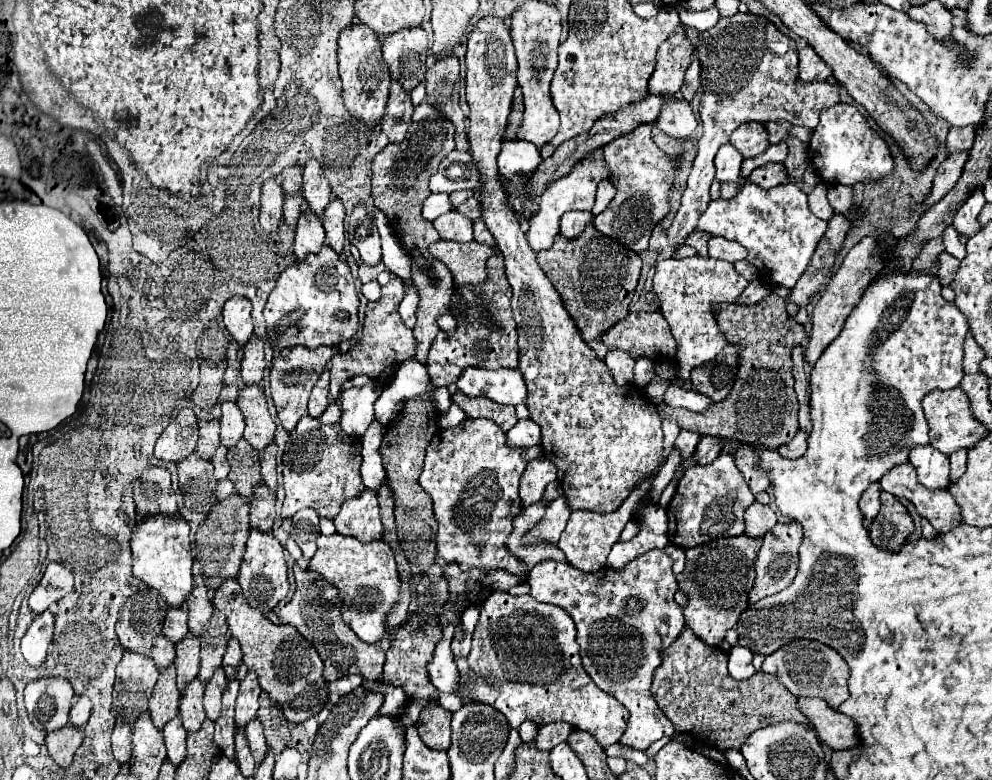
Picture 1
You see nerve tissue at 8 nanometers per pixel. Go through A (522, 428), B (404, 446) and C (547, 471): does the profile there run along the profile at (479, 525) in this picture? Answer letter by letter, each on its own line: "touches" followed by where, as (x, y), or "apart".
A: touches (511, 446)
B: touches (429, 494)
C: touches (519, 484)

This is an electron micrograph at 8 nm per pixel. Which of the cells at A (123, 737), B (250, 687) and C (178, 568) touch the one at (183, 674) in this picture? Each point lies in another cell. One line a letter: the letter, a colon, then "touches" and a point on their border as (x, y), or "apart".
A: apart
B: apart
C: apart

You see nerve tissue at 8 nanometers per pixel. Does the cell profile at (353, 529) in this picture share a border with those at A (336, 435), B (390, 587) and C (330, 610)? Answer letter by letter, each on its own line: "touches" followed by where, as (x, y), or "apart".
A: touches (345, 500)
B: touches (358, 538)
C: apart

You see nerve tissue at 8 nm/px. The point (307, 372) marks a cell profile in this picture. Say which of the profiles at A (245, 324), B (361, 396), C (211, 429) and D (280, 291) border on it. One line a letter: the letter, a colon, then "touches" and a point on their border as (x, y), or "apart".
A: apart
B: apart
C: apart
D: touches (307, 348)

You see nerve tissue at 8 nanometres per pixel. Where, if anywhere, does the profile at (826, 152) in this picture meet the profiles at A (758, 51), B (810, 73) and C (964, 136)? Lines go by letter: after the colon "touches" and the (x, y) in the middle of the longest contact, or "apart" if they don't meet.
A: touches (820, 113)
B: apart
C: apart

